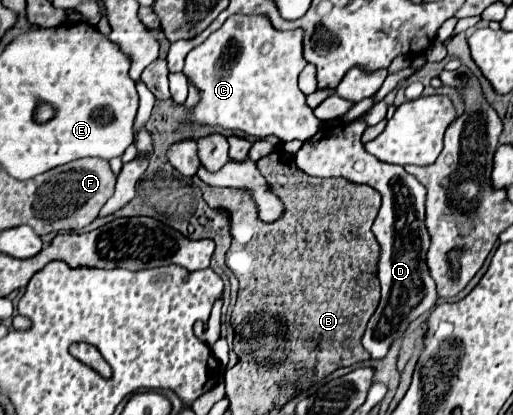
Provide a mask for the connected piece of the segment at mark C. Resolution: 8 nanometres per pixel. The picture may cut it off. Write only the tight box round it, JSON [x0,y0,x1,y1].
[183,16,321,142]

